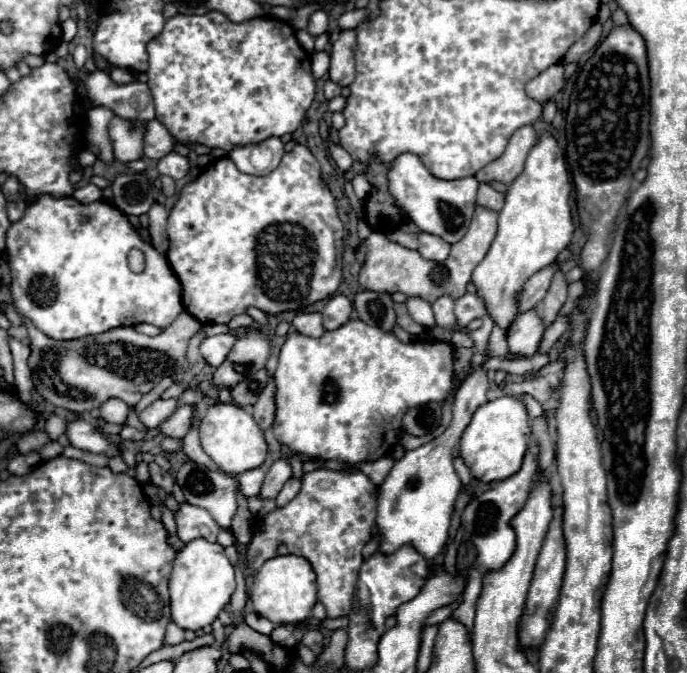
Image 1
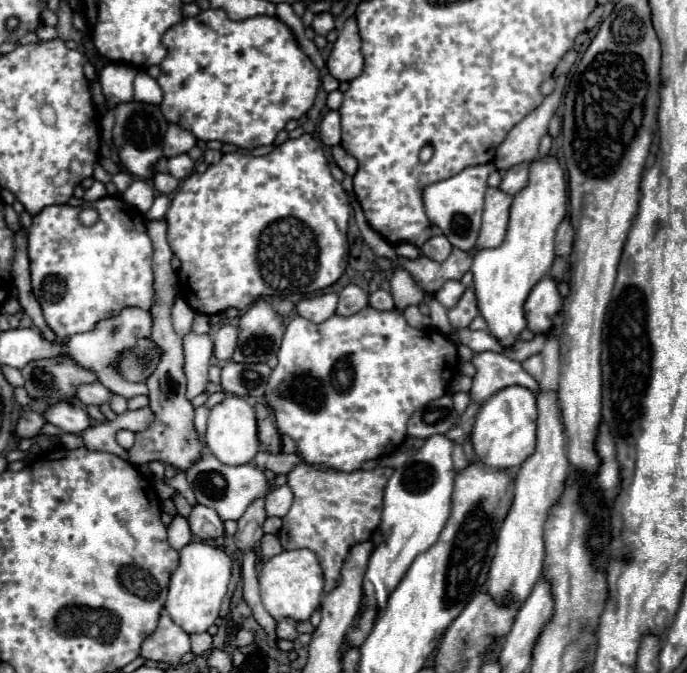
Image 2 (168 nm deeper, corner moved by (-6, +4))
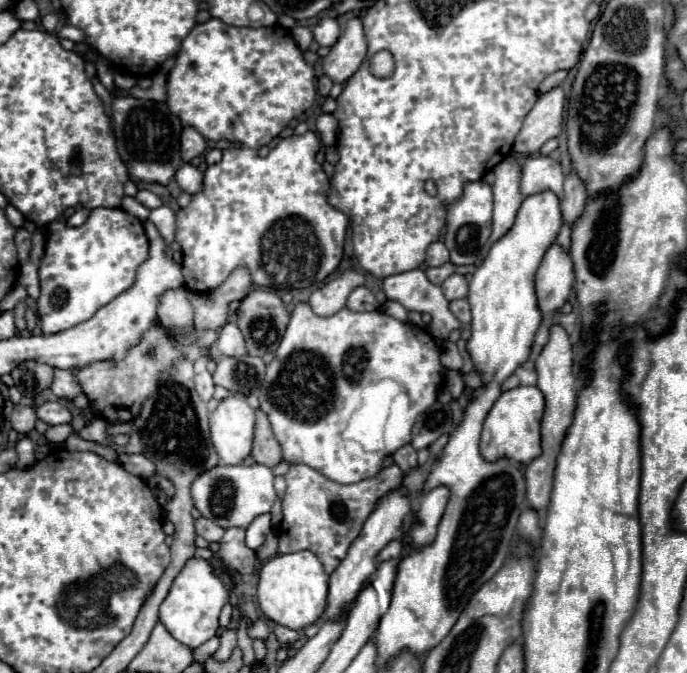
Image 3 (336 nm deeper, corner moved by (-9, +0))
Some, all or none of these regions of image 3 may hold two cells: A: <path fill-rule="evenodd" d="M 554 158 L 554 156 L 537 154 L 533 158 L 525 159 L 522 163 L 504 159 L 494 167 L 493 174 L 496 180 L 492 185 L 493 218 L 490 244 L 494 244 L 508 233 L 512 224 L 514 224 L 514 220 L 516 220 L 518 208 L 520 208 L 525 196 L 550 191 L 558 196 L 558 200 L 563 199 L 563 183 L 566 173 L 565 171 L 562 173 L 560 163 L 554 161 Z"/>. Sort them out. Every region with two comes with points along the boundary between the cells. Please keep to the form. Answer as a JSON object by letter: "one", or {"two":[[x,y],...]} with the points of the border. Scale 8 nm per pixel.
{"A":{"two":[[522,163],[520,165],[519,189],[524,196]]}}

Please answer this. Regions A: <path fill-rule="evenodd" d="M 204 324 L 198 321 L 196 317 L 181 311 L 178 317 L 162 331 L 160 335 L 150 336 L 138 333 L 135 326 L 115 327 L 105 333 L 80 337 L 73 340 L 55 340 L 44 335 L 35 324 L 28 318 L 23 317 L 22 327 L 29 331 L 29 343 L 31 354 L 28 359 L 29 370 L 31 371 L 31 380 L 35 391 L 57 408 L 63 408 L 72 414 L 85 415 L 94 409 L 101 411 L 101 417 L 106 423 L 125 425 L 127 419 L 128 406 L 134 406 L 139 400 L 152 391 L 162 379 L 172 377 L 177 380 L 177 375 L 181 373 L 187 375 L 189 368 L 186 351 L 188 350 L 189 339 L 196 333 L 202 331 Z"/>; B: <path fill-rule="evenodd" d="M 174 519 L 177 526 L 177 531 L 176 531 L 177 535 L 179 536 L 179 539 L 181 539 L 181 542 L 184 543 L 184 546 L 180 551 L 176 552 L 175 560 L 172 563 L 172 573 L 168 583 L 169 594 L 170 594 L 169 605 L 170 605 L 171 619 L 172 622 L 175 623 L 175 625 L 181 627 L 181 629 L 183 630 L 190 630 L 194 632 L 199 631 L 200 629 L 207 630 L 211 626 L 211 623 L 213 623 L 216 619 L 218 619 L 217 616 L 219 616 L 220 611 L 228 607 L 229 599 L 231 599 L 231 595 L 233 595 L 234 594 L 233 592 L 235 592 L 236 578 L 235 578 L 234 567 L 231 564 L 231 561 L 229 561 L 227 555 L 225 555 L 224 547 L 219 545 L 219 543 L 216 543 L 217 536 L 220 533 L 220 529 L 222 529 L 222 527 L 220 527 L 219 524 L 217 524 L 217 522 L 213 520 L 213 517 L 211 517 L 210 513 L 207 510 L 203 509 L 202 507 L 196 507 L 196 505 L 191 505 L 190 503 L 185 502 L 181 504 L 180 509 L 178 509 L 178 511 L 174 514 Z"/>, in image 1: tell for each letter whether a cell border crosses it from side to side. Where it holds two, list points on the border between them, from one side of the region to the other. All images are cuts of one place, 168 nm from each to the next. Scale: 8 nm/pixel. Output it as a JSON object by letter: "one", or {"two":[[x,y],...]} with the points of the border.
{"A":{"two":[[127,406],[117,396],[110,396],[98,408]]},"B":{"two":[[215,542],[200,537],[189,540],[184,544]]}}

